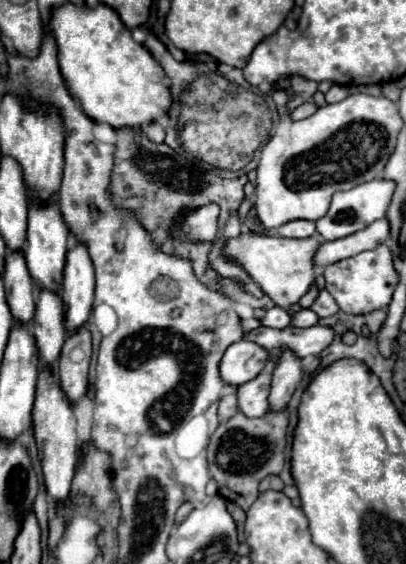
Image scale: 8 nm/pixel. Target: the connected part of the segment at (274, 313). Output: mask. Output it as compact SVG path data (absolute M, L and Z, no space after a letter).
M280 306L270 308L262 318L262 326L270 326L270 328L288 328L290 322L292 322L292 316Z

